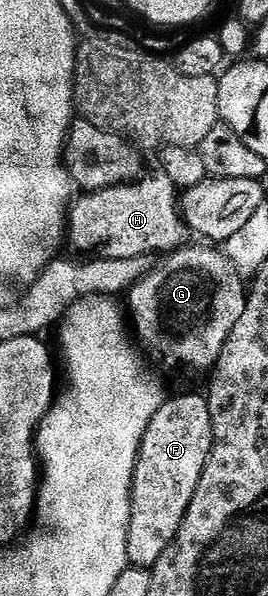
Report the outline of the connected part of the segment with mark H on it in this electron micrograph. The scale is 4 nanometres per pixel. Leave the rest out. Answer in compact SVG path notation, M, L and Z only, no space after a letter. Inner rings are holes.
M162 173L149 174L122 186L108 187L106 190L89 192L73 204L68 215L69 240L82 251L99 258L130 259L142 255L154 255L158 251L175 252L189 242L190 228L182 214L182 203L178 198L178 188L170 177Z

